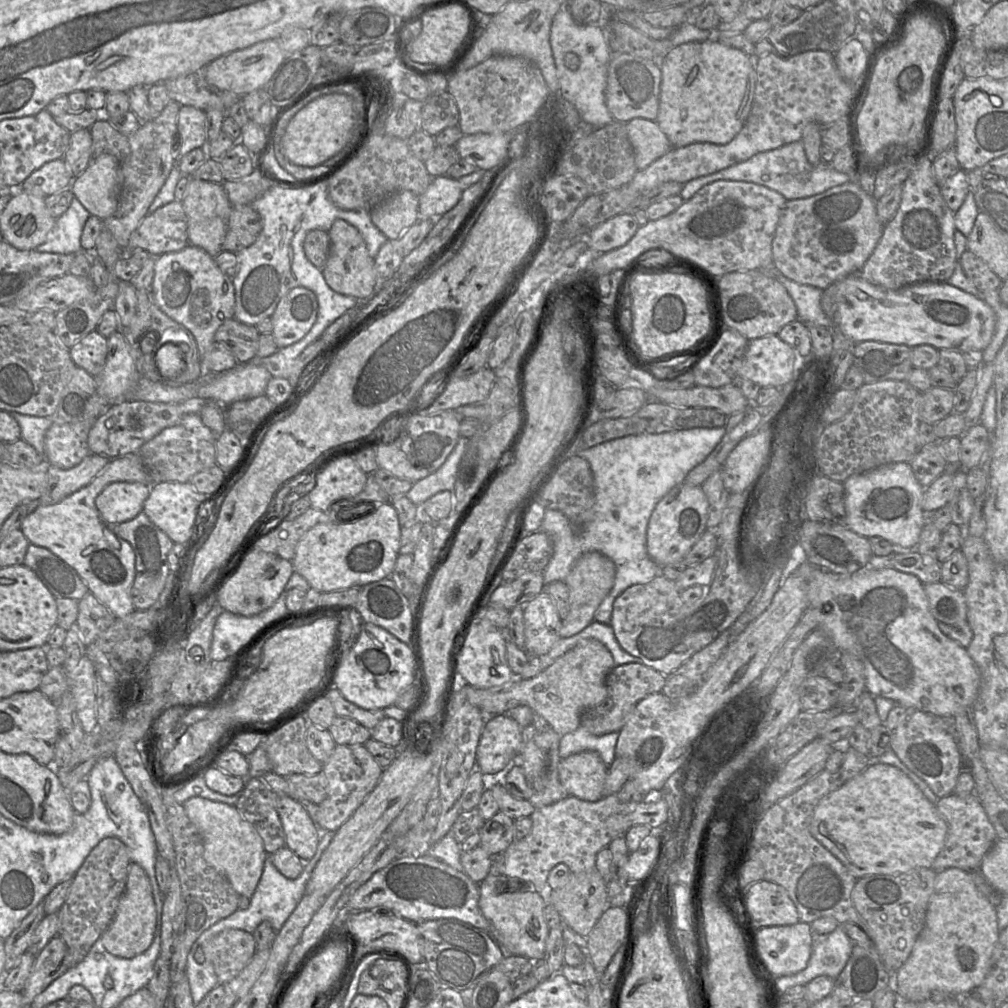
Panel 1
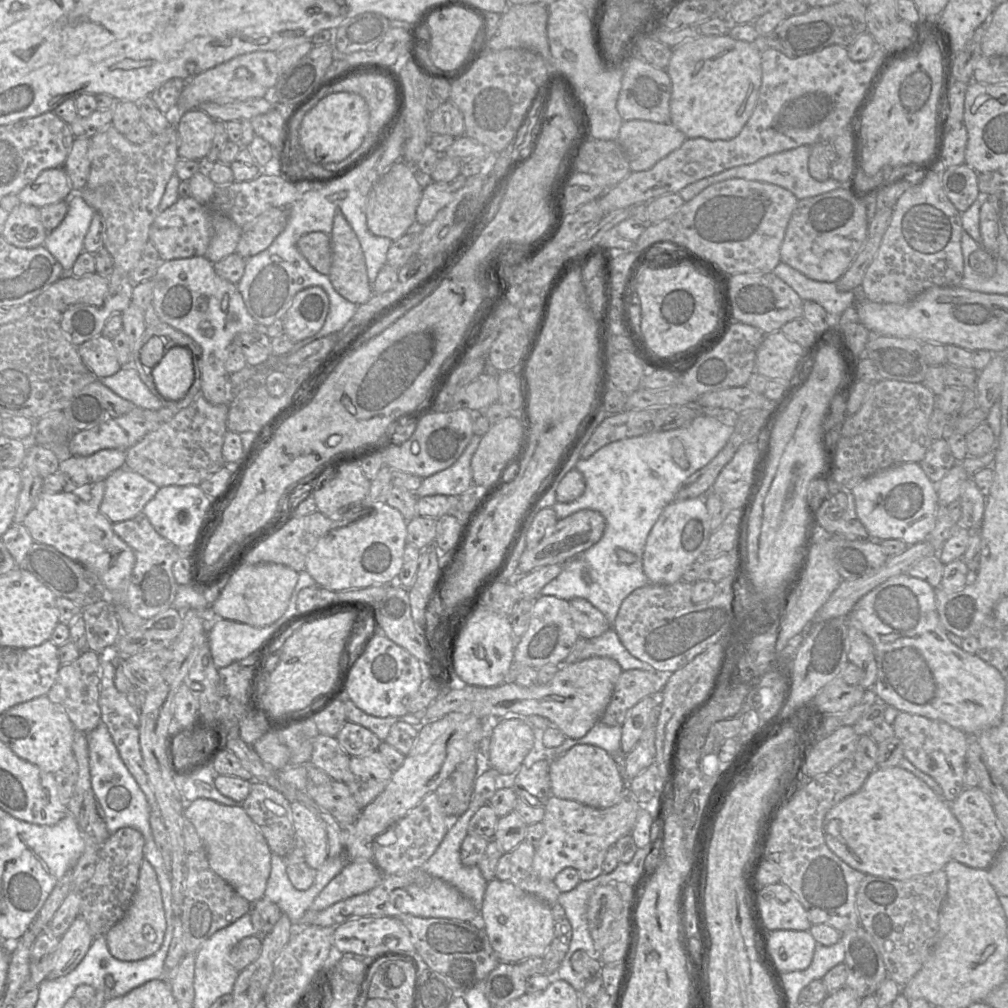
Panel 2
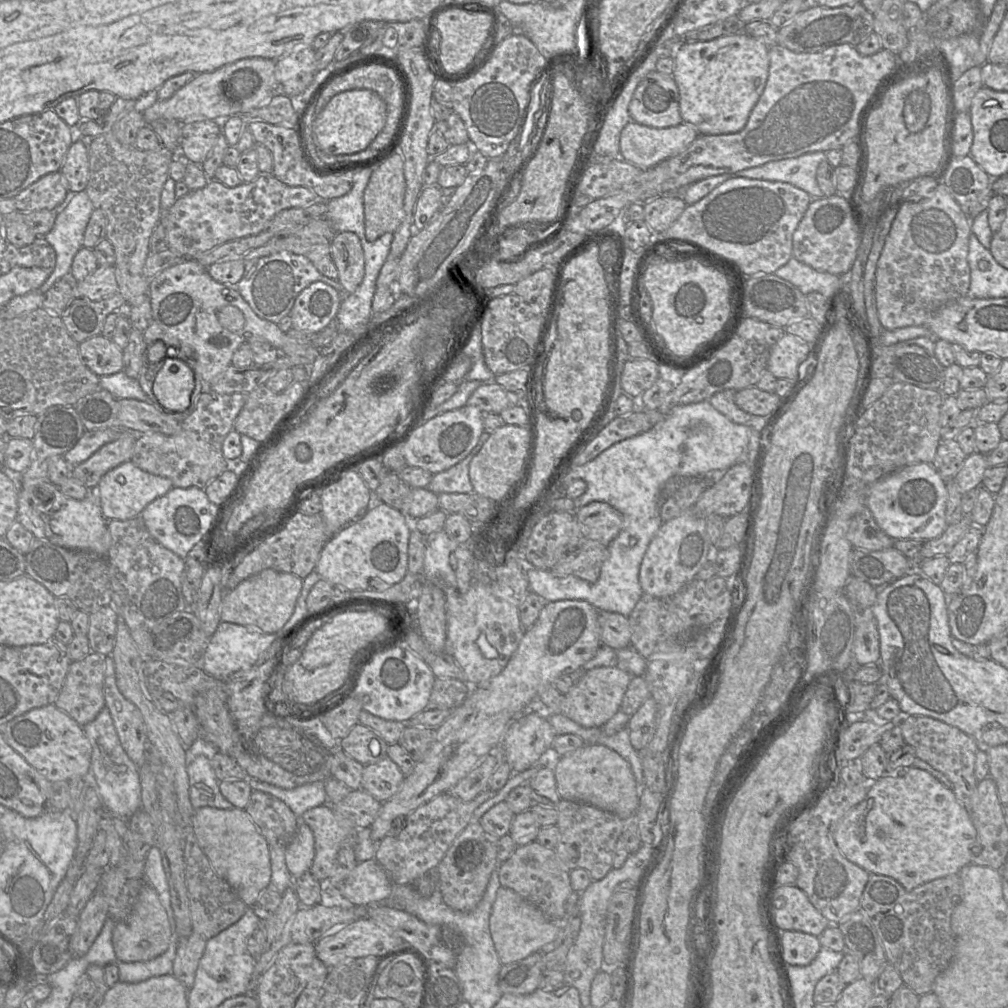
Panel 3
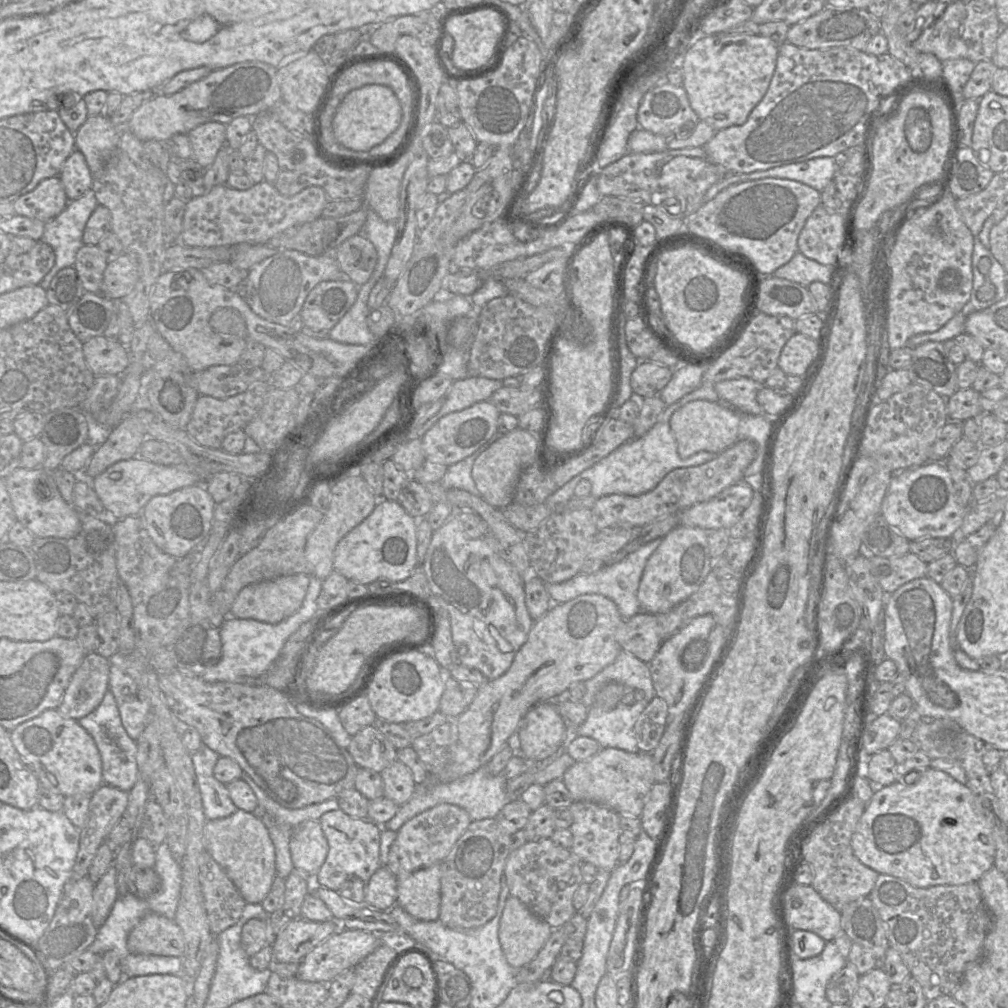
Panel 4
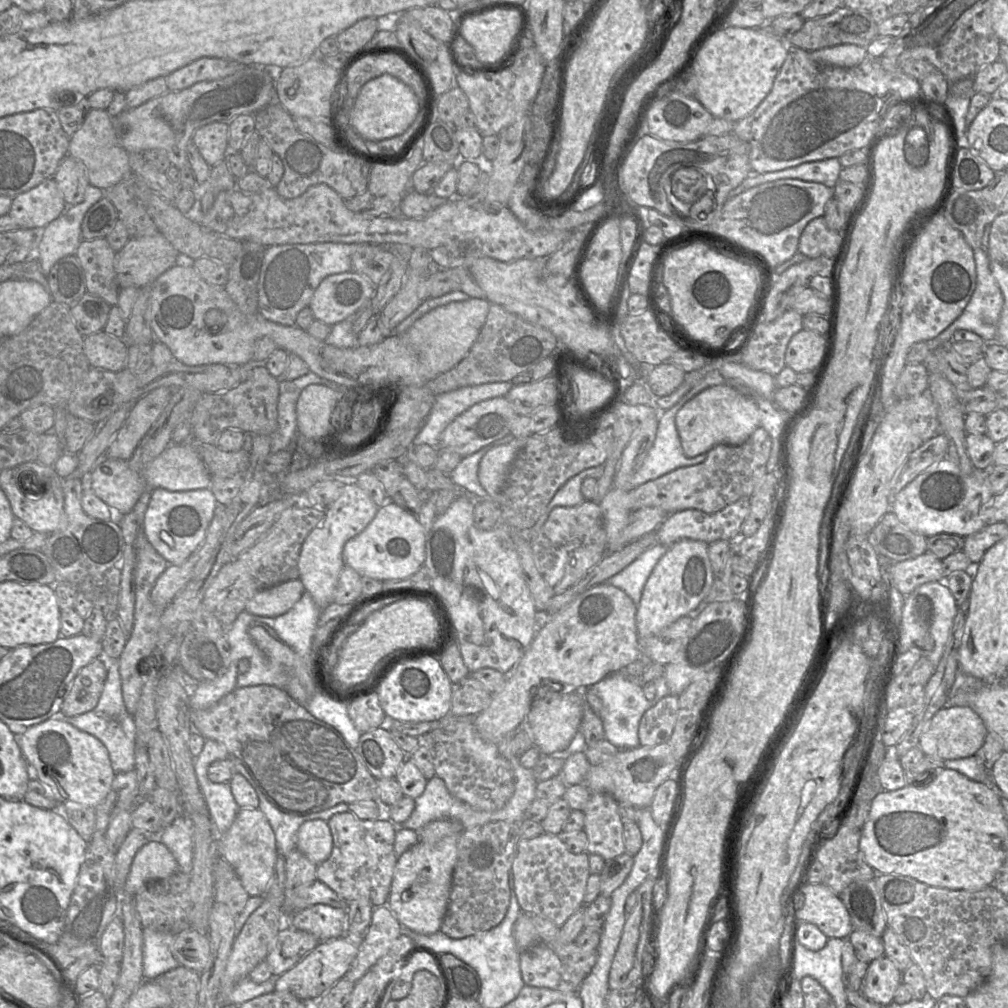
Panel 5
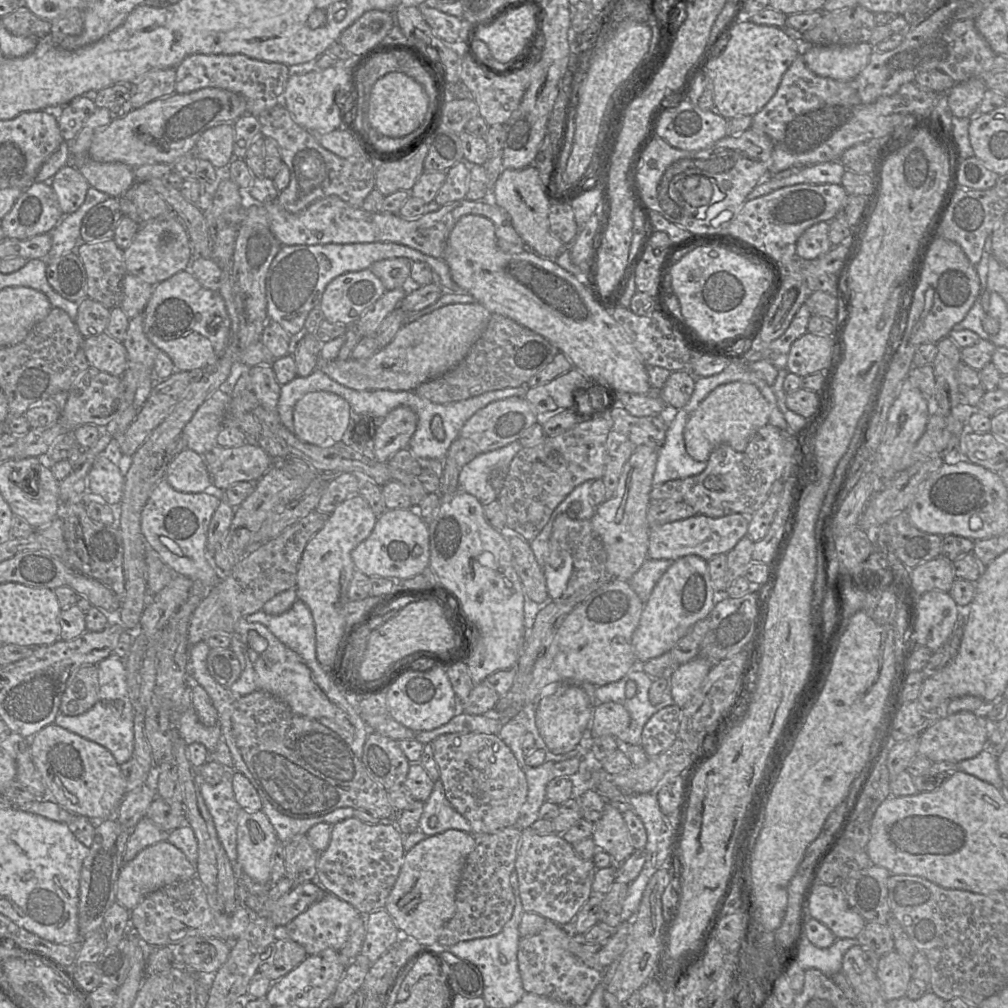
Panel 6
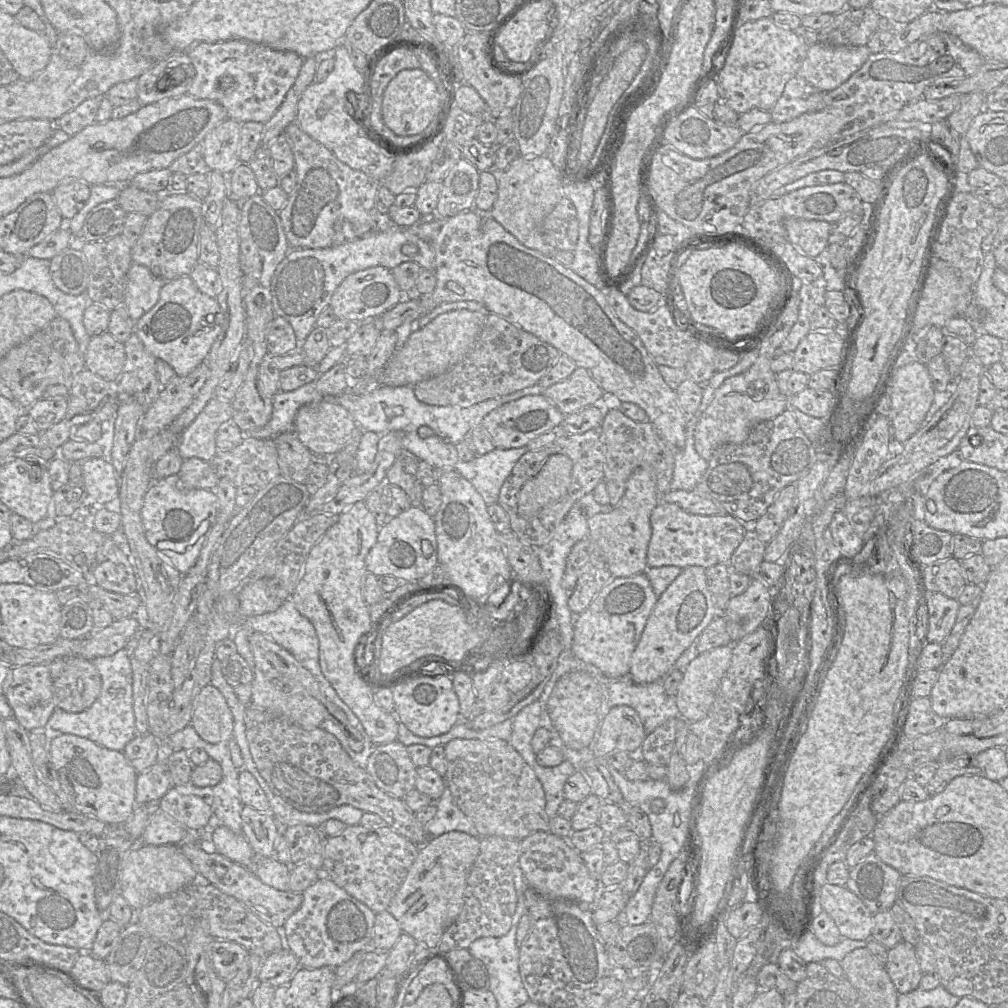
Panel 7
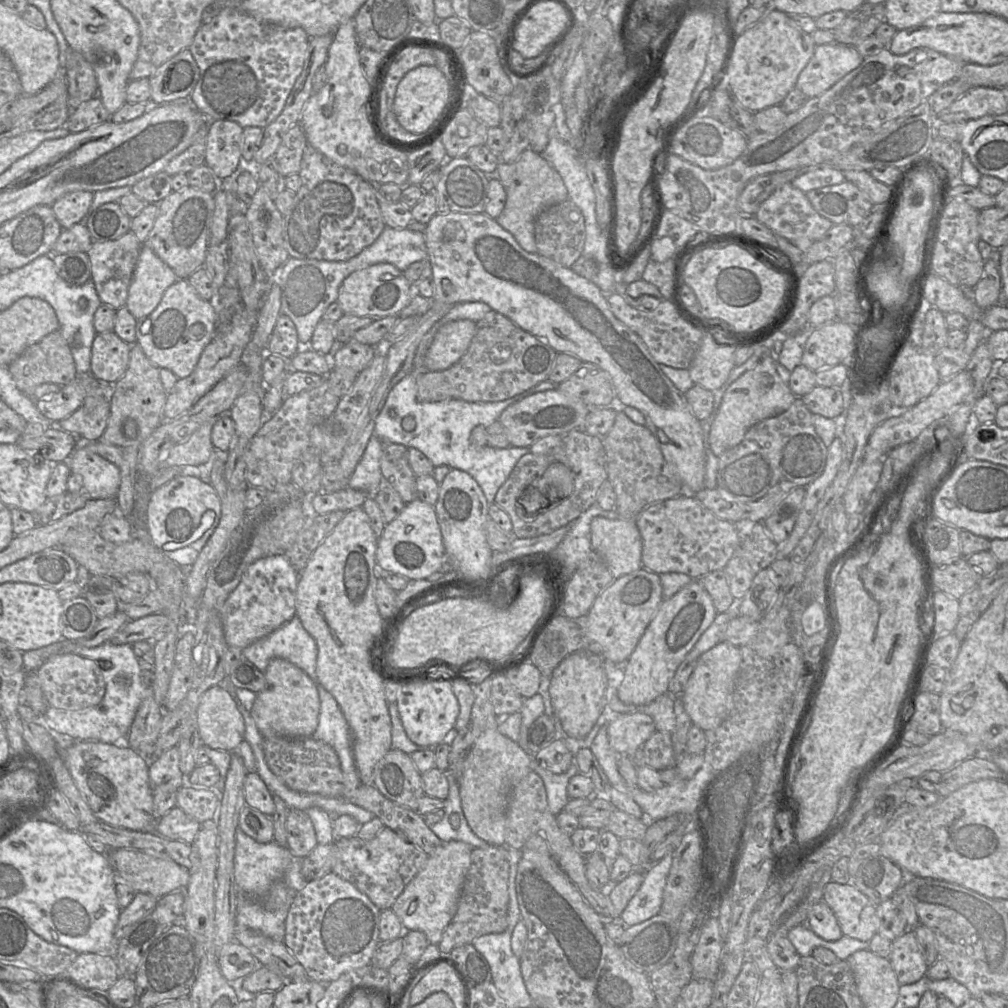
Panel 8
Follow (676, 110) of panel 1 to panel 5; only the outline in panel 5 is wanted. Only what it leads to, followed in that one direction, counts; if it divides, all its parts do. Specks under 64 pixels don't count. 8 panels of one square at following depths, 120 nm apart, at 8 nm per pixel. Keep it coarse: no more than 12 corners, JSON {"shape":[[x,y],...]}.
{"shape":[[725,26],[697,49],[695,98],[737,122],[770,93],[788,52]]}

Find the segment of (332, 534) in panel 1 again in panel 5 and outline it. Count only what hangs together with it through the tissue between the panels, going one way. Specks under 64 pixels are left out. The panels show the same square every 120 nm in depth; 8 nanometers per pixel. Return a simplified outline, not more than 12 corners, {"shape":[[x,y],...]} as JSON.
{"shape":[[388,500],[342,550],[361,577],[403,580],[424,565],[426,533]]}

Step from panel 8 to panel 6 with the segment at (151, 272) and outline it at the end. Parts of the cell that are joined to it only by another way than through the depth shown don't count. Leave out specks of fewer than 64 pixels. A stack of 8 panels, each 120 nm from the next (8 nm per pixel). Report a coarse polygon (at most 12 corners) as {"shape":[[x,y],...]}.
{"shape":[[125,275],[120,307],[129,319],[143,314],[154,286]]}

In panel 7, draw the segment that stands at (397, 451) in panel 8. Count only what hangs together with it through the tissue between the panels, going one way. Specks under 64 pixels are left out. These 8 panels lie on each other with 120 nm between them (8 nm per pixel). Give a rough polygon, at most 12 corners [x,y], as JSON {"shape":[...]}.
{"shape":[[401,448],[386,481],[421,507],[424,486],[414,453]]}

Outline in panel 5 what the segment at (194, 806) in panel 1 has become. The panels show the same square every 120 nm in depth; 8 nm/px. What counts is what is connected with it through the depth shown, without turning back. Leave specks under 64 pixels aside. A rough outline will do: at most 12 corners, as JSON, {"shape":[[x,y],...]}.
{"shape":[[240,809],[218,854],[250,897],[264,896],[278,857],[259,809]]}

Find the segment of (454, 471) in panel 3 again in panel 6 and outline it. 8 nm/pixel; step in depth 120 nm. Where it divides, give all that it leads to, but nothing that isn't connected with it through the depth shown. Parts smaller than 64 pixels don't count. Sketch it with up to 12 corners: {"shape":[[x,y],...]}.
{"shape":[[518,441],[479,453],[461,468],[459,488],[482,505],[496,500],[491,472],[508,470]]}

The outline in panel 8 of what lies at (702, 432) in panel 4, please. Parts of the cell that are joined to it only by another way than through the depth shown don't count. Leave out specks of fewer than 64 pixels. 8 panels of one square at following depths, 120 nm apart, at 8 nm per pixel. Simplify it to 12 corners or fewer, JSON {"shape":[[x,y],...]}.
{"shape":[[767,356],[727,388],[709,433],[720,457],[796,396]]}

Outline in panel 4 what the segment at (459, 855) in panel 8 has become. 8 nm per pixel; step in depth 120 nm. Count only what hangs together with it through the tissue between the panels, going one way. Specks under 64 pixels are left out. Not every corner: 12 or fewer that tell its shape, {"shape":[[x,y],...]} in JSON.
{"shape":[[441,863],[397,878],[397,901],[439,919]]}

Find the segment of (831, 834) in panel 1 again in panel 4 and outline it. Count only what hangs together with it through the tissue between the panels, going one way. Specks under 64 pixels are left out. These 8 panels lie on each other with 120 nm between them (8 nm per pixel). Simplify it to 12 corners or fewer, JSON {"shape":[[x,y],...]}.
{"shape":[[928,767],[876,791],[855,856],[917,888],[994,866],[971,790]]}

